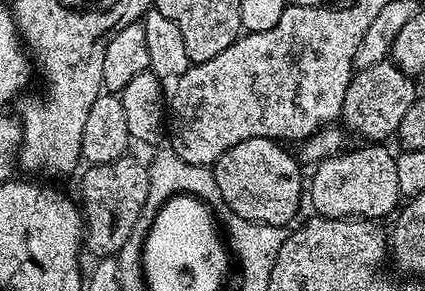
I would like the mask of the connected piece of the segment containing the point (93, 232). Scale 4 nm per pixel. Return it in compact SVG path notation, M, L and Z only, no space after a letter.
M125 155L113 162L101 165L89 164L80 181L79 204L84 215L83 244L93 253L93 258L115 257L120 252L122 243L130 239L130 231L134 231L134 223L138 223L138 215L142 215L142 207L146 203L146 195L150 187L148 165L135 161L132 155Z

